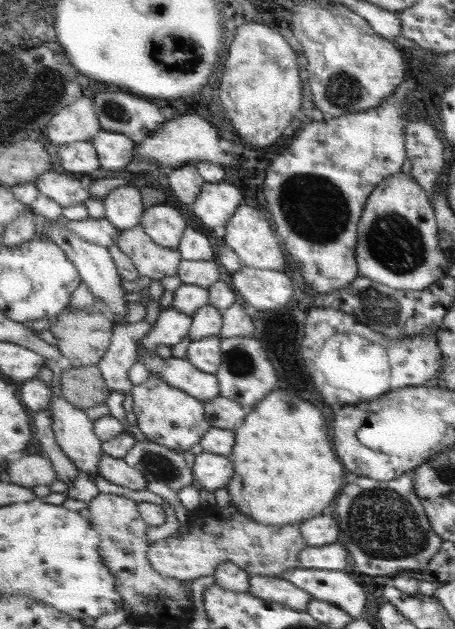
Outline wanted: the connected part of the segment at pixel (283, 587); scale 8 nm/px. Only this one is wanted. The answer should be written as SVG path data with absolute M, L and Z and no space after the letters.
M249 575L247 593L265 603L279 603L293 611L305 611L307 601L311 599L311 595L301 591L299 587L293 587L289 581L269 575Z

